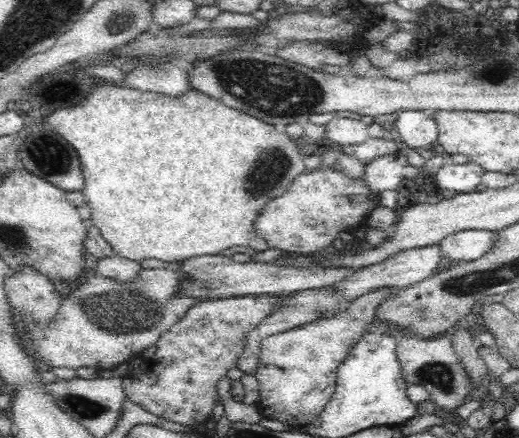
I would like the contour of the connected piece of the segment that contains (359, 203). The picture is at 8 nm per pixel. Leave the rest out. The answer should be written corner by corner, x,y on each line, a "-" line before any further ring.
319,167
302,173
289,189
265,201
253,219
253,227
257,235
265,240
268,248
281,249
289,254
317,255
319,249
325,249
329,243
333,243
342,230
352,231
363,223
363,219
378,205
379,195
375,199
371,198
363,180
353,180
342,171

